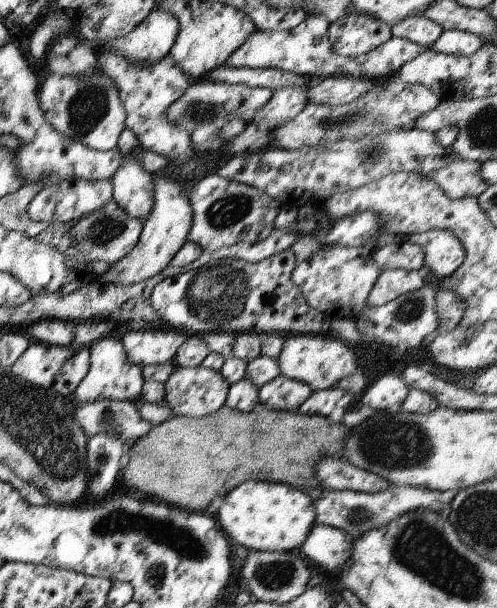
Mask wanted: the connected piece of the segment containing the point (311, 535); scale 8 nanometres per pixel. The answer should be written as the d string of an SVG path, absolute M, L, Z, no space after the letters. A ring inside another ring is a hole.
M312 524L306 540L298 551L306 556L308 562L314 562L323 571L331 572L342 568L350 558L352 538L346 531L319 524Z

